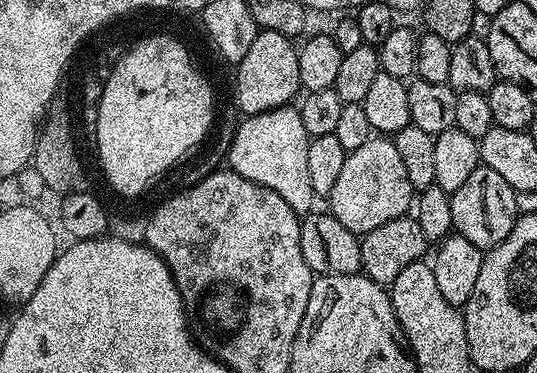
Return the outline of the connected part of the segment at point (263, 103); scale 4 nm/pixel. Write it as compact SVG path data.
M275 30L258 31L255 42L247 50L243 62L235 65L237 81L233 92L237 95L237 108L245 116L263 114L267 110L286 107L296 92L302 91L299 78L299 48L290 37L275 34Z

